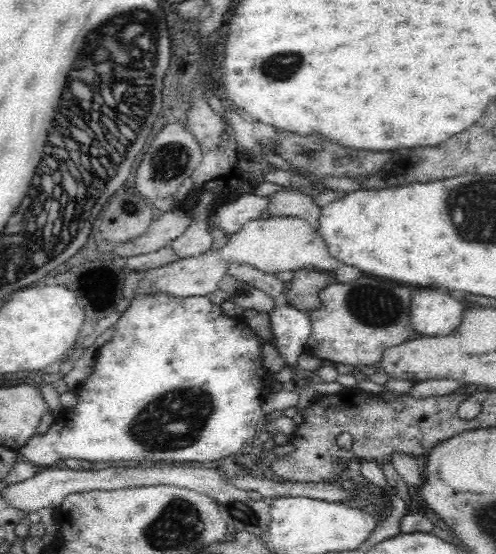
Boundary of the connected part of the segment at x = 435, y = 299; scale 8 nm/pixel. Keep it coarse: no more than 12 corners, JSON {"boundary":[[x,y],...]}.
{"boundary":[[419,290],[410,324],[423,337],[447,336],[465,306],[447,292]]}

